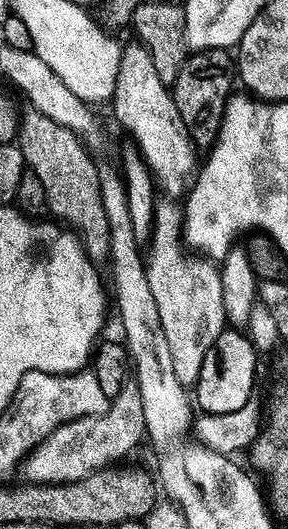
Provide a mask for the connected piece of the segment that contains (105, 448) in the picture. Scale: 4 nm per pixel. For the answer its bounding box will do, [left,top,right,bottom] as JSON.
[20,384,145,483]

